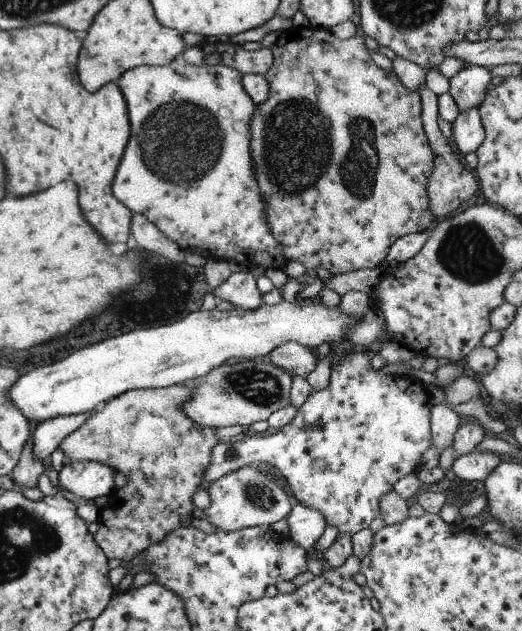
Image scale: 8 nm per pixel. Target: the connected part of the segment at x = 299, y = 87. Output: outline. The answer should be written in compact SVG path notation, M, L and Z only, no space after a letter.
M292 27L282 31L274 44L272 66L264 74L269 82L269 97L257 104L251 122L250 142L254 162L255 177L261 195L267 204L267 219L274 238L281 244L288 261L301 262L306 269L325 268L332 275L358 269L376 269L385 265L390 247L400 237L421 233L434 226L436 218L429 209L427 184L434 168L435 154L426 136L421 117L421 96L418 91L409 91L391 70L376 65L370 51L364 45L364 38L359 34L348 39L340 39L330 29L322 27Z

